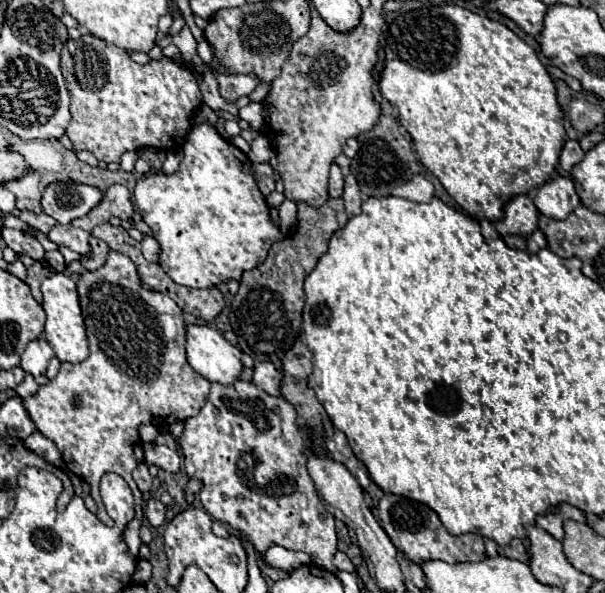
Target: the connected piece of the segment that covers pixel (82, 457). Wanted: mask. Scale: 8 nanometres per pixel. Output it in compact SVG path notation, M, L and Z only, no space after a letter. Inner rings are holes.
M109 250L107 262L101 268L93 272L85 272L79 278L77 292L79 292L83 318L85 318L85 328L87 328L89 358L79 364L61 364L59 374L45 386L39 386L39 390L31 398L25 398L23 406L29 412L37 430L59 446L67 468L75 476L91 484L91 496L99 506L97 516L103 524L113 524L99 496L99 482L103 474L109 474L109 472L119 474L129 484L135 496L135 518L129 522L129 528L123 532L123 540L127 544L129 556L135 558L141 546L139 526L143 522L143 506L141 506L143 498L131 478L133 468L143 462L143 446L141 446L137 428L149 422L159 424L159 426L169 426L177 420L187 420L195 416L205 406L211 382L199 376L185 358L185 322L183 322L181 308L169 296L147 290L141 284L141 278L131 258L127 258L125 254L117 250ZM159 314L169 314L173 318L175 322L173 336L165 334L165 328L161 326L157 318Z

